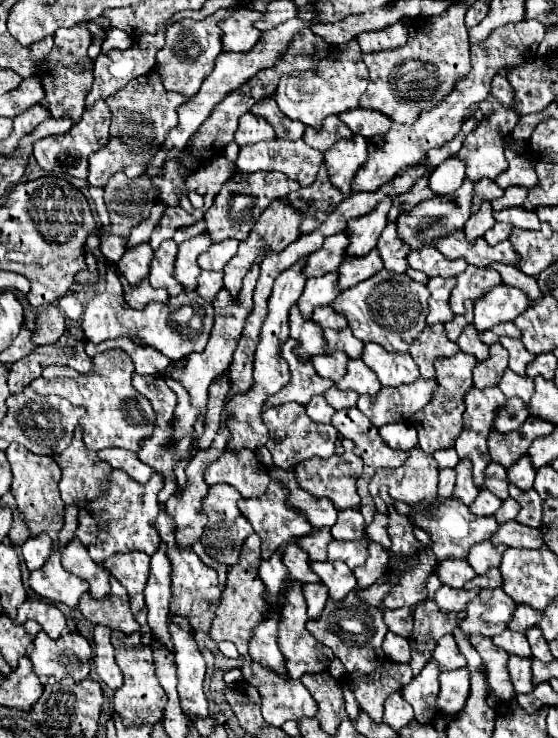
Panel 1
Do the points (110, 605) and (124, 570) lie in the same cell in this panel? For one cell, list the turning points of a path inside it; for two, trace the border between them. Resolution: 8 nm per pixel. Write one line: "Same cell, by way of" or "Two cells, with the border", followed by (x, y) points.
Two cells, with the border (111, 576), (115, 577), (123, 585), (123, 588), (127, 590), (131, 612), (133, 613), (135, 620), (140, 624), (140, 632)

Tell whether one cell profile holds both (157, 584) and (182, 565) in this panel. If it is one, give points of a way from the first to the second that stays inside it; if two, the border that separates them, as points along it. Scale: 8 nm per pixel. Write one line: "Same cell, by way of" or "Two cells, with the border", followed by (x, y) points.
Two cells, with the border (162, 541), (165, 541), (167, 543), (167, 547), (165, 549), (172, 566), (170, 587), (172, 596), (170, 599), (170, 615)

